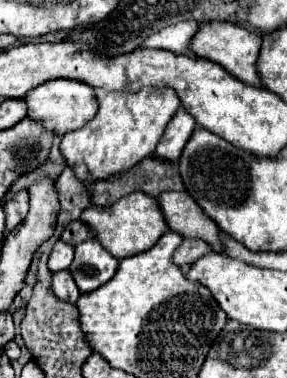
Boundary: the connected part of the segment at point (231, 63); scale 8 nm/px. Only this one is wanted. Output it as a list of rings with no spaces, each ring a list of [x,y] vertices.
[[[210,22],[206,24],[206,28],[200,28],[198,36],[194,36],[194,40],[190,42],[192,52],[200,58],[206,58],[210,62],[220,64],[226,72],[230,72],[234,78],[238,78],[244,84],[262,88],[262,80],[260,74],[256,70],[256,62],[258,62],[258,54],[260,54],[260,46],[262,46],[262,36],[240,28],[236,24],[230,22]]]

